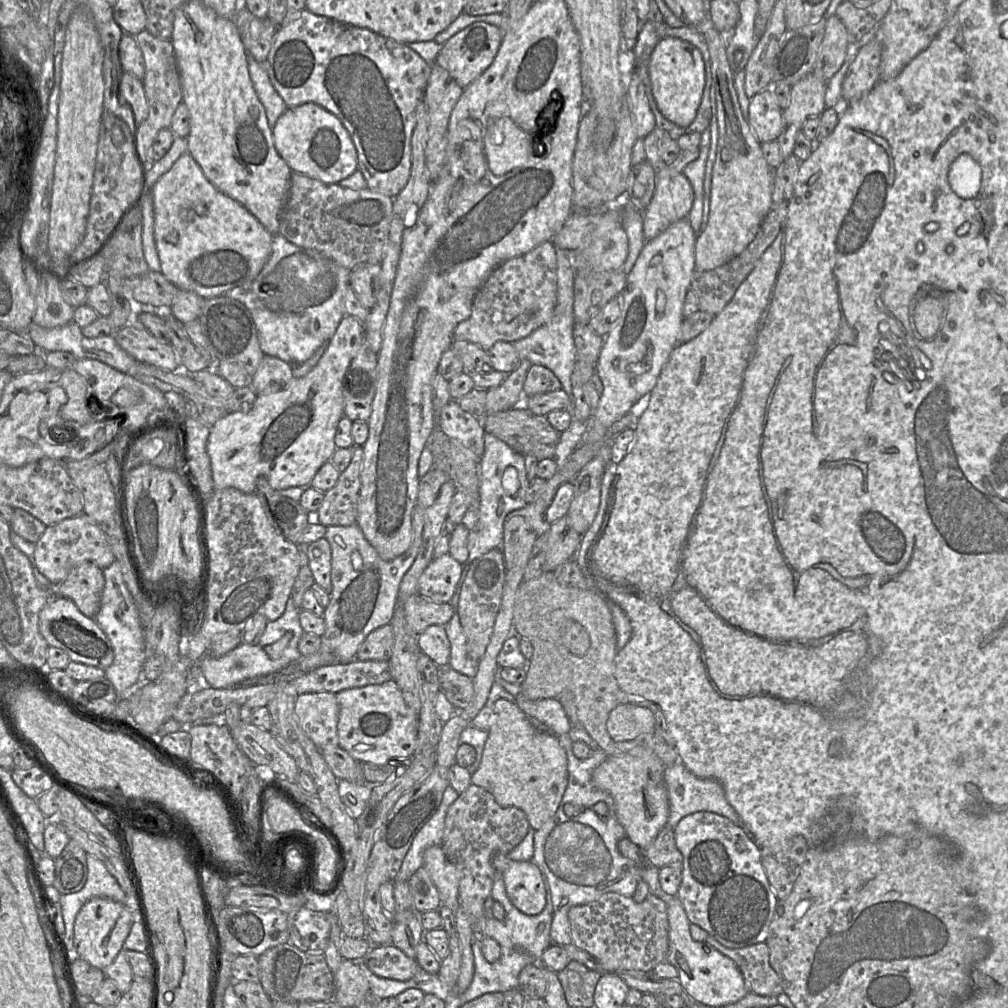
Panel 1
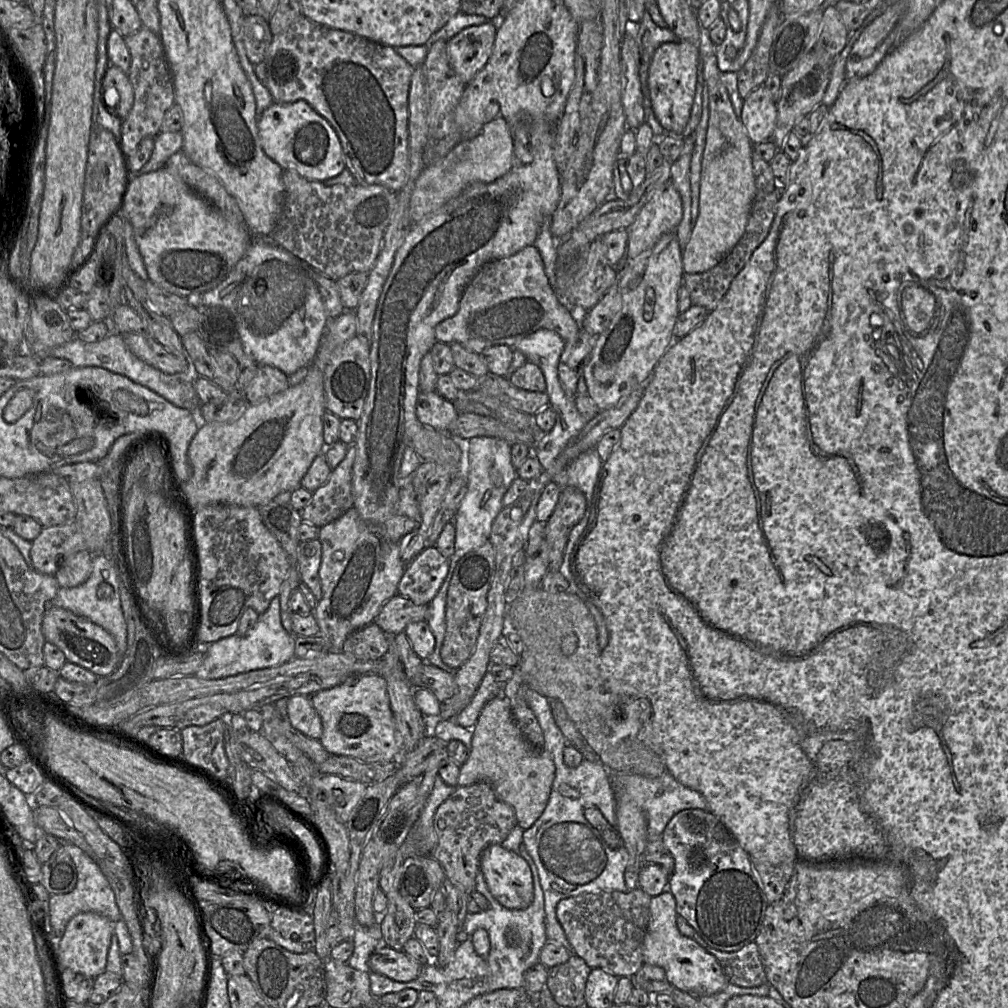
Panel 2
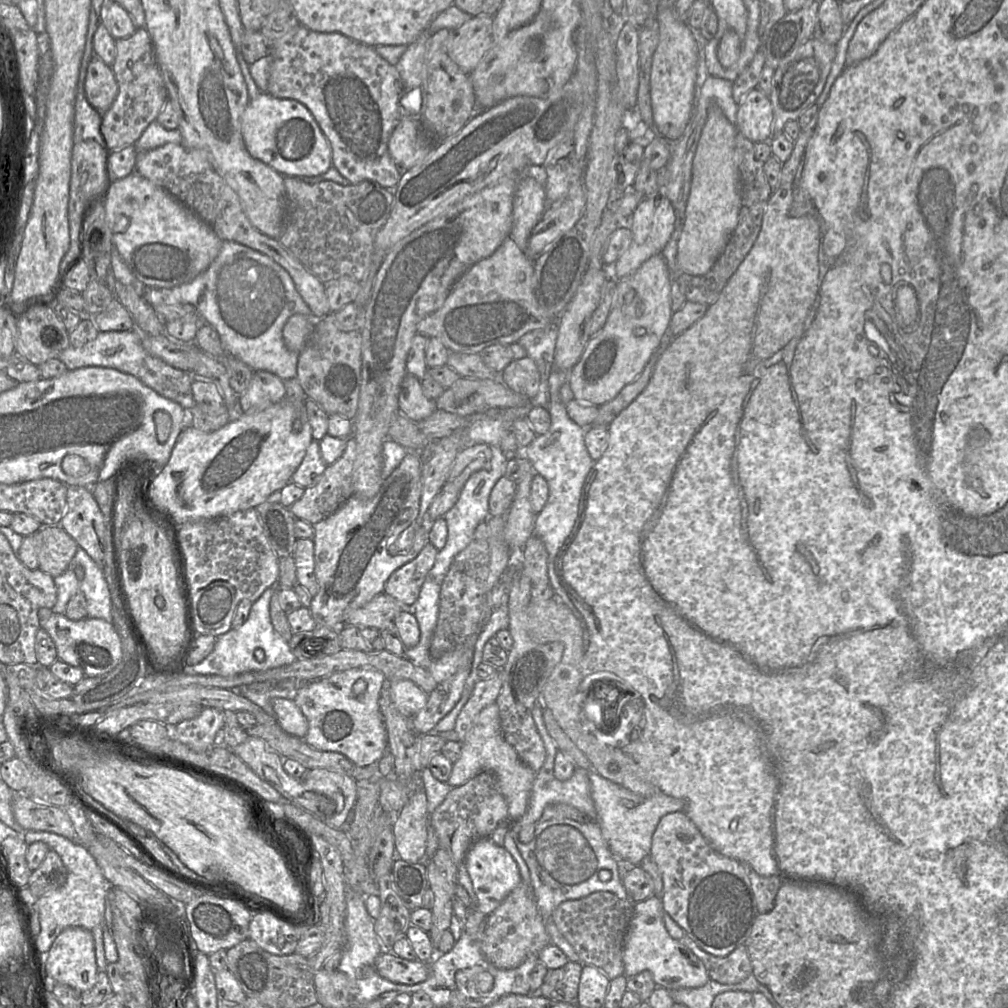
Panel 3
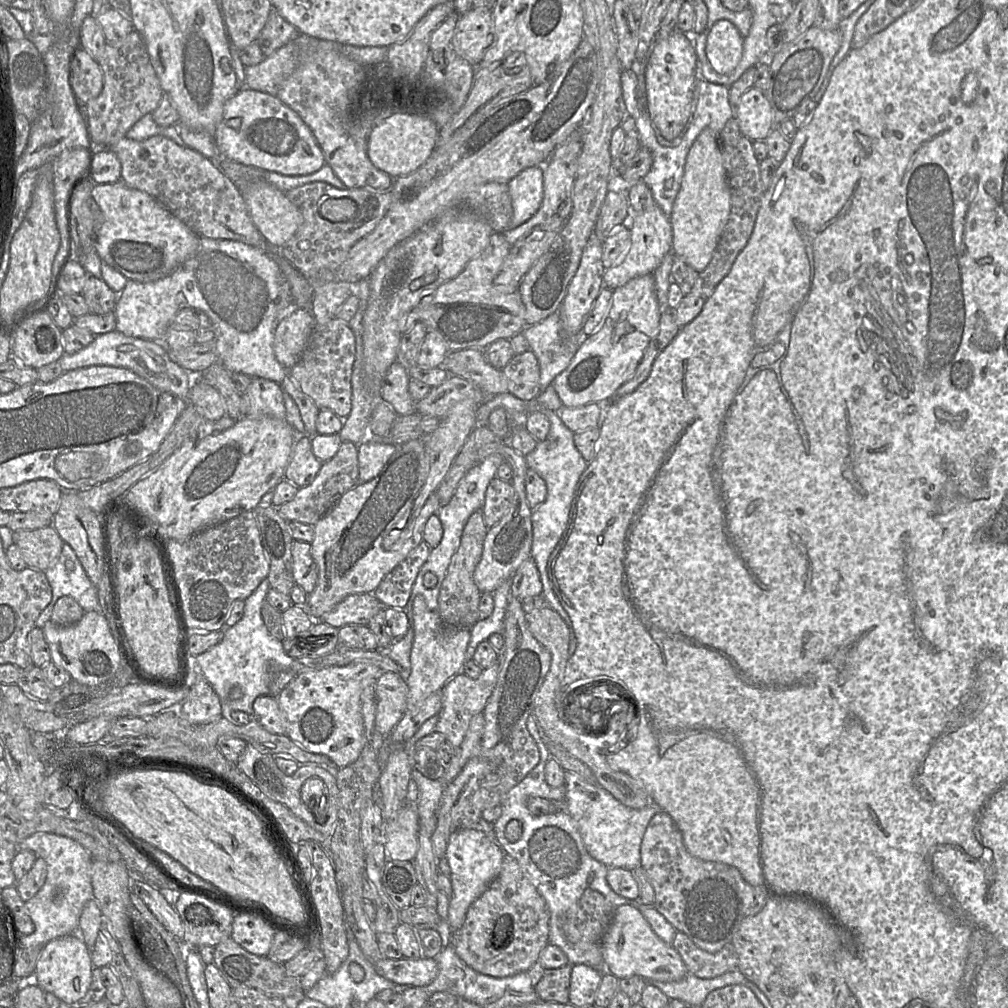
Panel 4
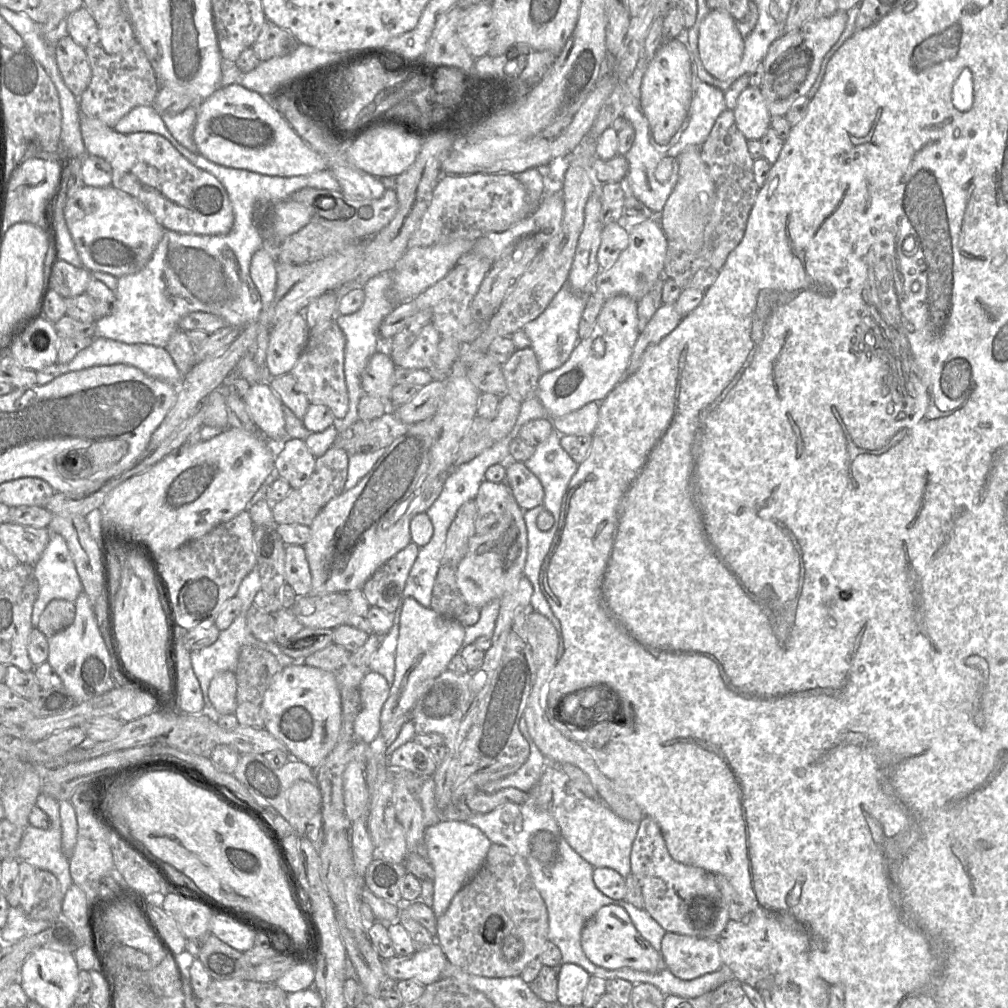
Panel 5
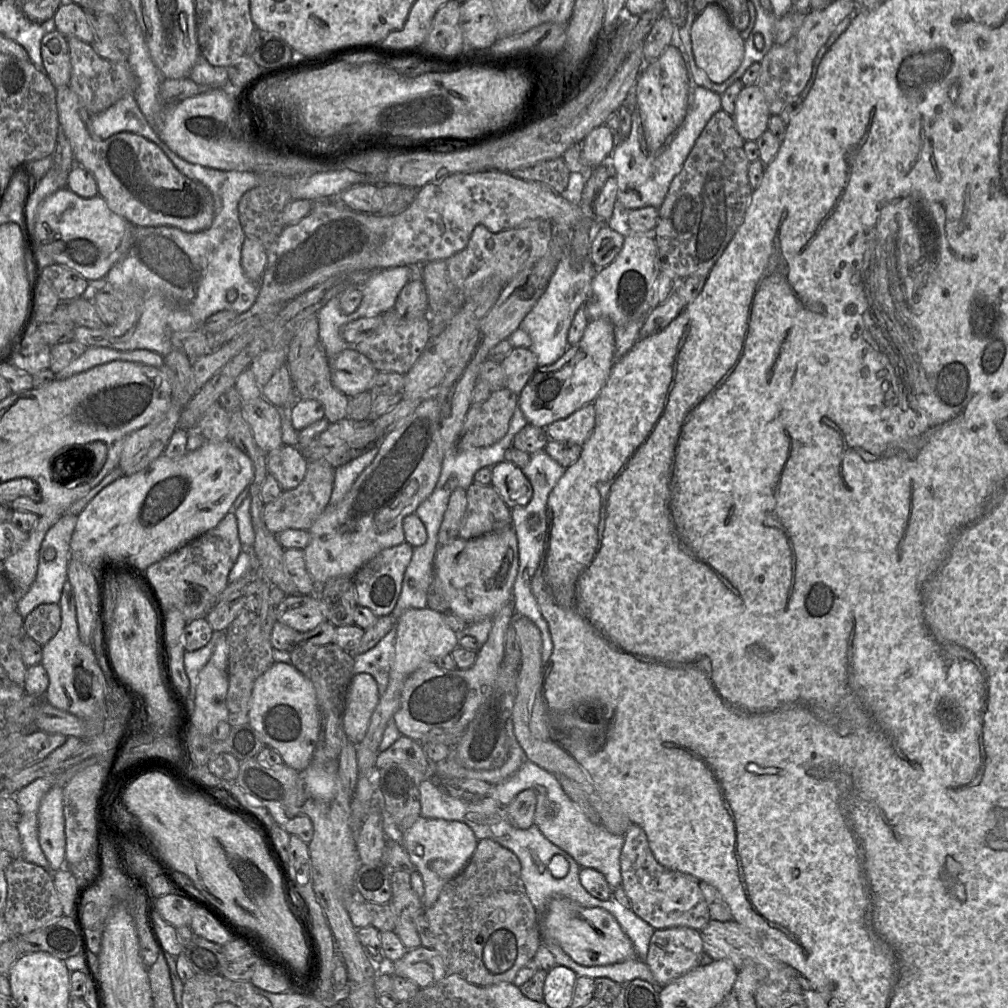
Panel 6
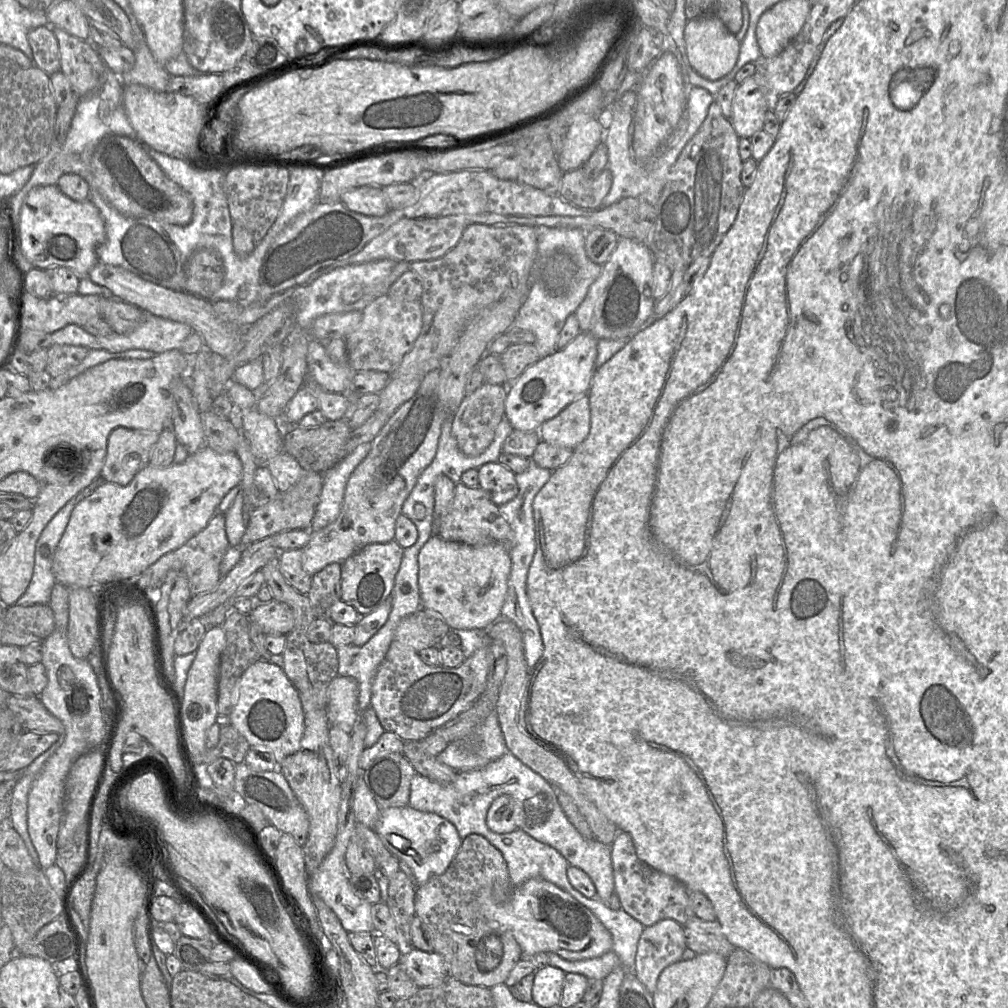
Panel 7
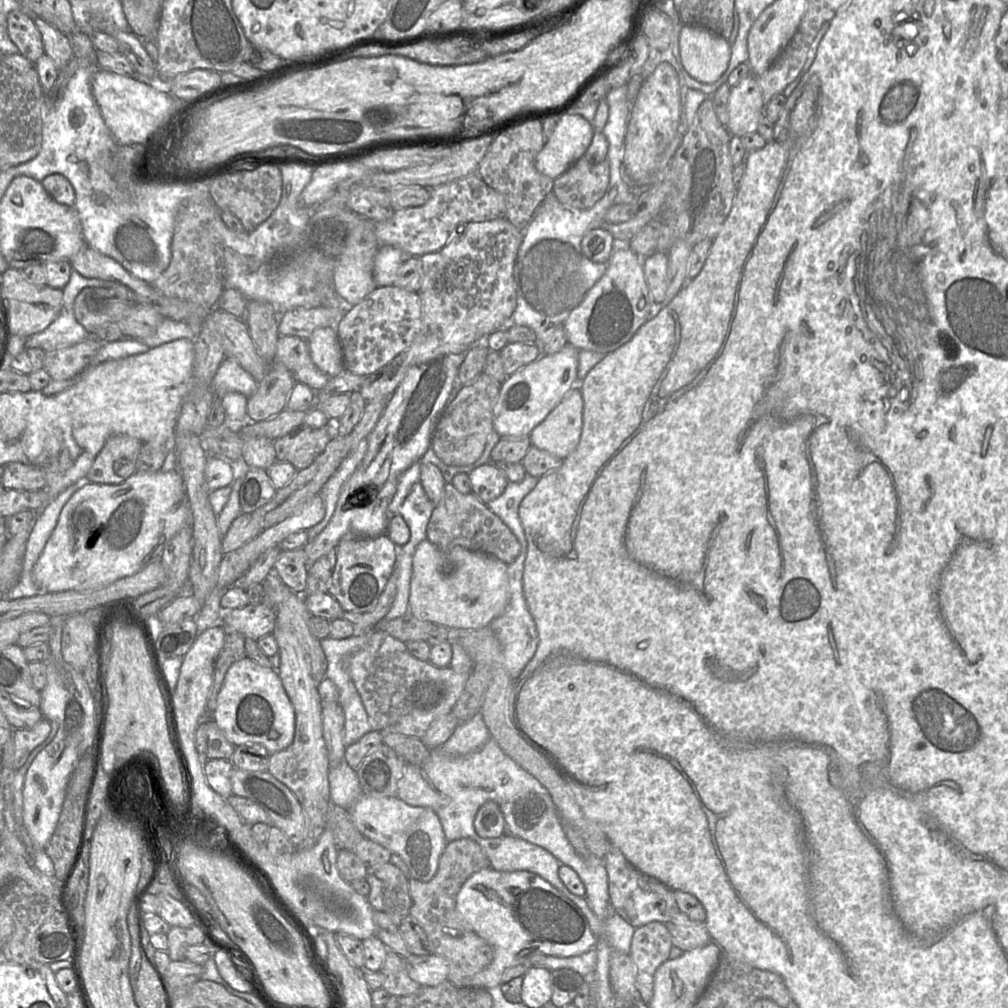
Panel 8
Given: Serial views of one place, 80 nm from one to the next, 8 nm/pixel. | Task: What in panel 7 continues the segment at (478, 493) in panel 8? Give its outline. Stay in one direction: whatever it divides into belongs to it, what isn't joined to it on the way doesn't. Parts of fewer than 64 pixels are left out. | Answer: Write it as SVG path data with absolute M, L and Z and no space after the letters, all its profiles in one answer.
M499 462L478 468L479 487L487 491L497 506L513 500L518 494L516 475Z

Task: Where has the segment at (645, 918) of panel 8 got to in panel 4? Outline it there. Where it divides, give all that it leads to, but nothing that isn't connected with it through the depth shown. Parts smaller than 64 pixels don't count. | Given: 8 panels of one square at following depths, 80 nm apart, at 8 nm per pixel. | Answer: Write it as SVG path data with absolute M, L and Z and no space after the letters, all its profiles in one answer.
M665 812L650 820L641 842L640 866L655 893L653 907L677 932L687 935L699 948L719 952L732 942L745 920L743 904L753 901L756 887L750 885L735 867L704 861L689 853L683 836Z

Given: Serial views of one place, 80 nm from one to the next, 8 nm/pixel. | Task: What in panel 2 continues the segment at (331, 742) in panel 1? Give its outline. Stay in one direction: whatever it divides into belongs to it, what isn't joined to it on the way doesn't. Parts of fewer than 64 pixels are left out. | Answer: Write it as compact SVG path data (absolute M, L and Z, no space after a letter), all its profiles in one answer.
M296 695L288 698L287 719L303 735L319 740L323 733L321 718L313 707L311 696Z

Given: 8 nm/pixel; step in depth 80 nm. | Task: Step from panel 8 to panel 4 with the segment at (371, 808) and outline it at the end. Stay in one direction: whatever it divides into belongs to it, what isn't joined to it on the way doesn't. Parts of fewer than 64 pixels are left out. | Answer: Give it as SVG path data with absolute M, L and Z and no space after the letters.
M477 828L458 829L451 834L444 859L450 869L452 894L449 901L447 917L443 920L451 925L453 931L456 931L463 925L470 905L485 891L489 883L498 875L504 854L504 851L497 842L490 839L486 833Z

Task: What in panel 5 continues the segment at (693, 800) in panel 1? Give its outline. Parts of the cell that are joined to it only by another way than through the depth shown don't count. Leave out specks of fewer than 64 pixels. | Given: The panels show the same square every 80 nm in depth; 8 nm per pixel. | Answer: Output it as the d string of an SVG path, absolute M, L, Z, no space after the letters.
M548 764L539 783L550 784L552 798L546 809L555 818L561 834L568 844L594 868L610 868L626 878L631 874L630 855L639 823L624 820L602 801L586 797L571 782L568 775L557 767Z

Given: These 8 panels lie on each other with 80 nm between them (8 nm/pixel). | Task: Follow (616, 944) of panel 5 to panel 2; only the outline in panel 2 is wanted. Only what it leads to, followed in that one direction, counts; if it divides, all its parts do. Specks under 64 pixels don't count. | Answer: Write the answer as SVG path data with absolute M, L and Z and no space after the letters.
M664 892L651 898L650 920L643 941L644 965L656 965L666 972L666 981L696 997L723 991L729 981L717 958L707 948L683 936L677 927L678 913L672 893Z

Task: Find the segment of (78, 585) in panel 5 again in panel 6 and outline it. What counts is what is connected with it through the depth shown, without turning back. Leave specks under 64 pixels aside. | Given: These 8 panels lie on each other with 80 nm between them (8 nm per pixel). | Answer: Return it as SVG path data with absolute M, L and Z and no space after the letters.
M64 513L46 532L38 554L36 577L26 594L18 601L18 611L26 617L33 609L44 603L58 604L62 590L67 582L68 566L73 559L70 540L77 521L77 516Z

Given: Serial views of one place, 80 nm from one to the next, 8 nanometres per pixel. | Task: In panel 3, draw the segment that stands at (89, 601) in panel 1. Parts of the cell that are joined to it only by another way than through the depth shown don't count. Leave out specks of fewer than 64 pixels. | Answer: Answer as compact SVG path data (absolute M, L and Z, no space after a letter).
M60 525L42 526L33 534L36 539L38 569L53 578L62 574L79 548L77 542Z

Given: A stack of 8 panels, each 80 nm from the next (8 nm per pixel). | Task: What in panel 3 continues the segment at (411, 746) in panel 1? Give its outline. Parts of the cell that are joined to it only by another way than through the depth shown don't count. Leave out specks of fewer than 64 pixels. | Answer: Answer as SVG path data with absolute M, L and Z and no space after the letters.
M349 669L305 683L290 697L308 721L308 732L302 740L314 749L340 753L359 766L376 763L388 747L386 724L380 709L380 696L385 685L385 676L375 669Z

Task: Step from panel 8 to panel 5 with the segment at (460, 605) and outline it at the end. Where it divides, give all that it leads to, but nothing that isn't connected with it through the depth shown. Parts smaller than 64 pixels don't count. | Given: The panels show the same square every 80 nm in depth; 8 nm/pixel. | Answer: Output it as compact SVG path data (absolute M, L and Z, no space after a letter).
M512 497L499 522L484 534L474 535L456 570L457 586L468 605L483 608L490 601L502 598L516 585L527 559L528 535L524 510Z

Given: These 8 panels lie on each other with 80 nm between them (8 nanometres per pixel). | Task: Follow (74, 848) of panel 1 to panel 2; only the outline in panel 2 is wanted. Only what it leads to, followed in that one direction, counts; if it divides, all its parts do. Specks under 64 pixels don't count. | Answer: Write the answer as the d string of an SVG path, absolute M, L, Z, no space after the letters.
M59 848L42 864L41 884L50 895L71 892L77 883L77 869L66 849Z

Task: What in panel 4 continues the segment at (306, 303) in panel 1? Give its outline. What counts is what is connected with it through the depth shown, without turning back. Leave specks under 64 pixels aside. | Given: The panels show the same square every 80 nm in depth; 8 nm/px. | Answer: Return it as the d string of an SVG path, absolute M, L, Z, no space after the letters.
M200 237L197 250L170 275L153 282L128 279L113 310L116 331L162 341L176 314L187 307L203 311L215 332L218 361L231 373L281 383L290 371L276 359L273 342L279 322L300 307L278 263L265 250L228 239Z

